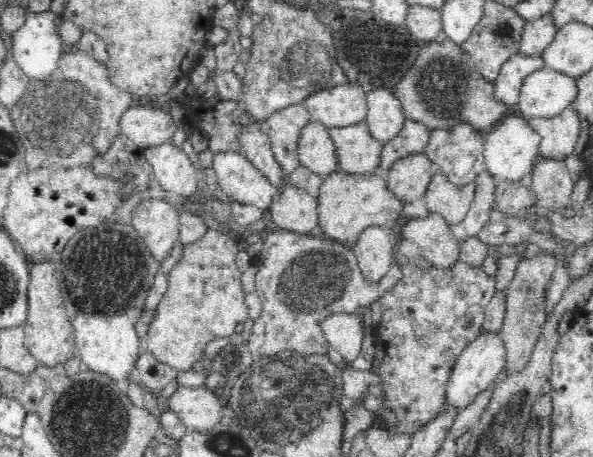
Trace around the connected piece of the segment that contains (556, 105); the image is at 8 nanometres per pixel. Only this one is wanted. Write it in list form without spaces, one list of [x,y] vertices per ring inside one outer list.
[[[538,68],[524,78],[515,110],[526,118],[556,116],[571,107],[577,93],[575,80],[550,68]]]

